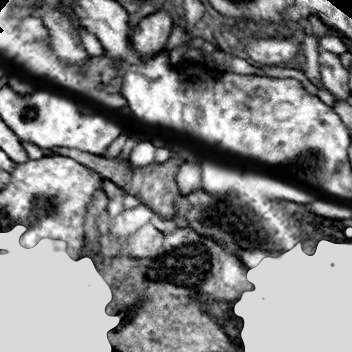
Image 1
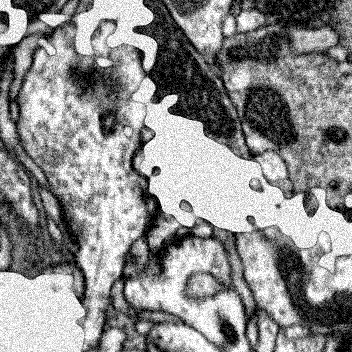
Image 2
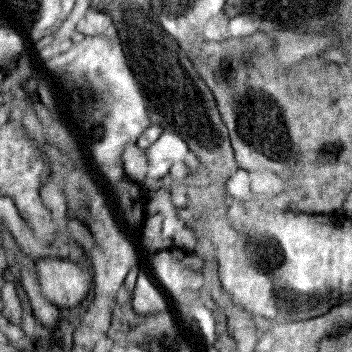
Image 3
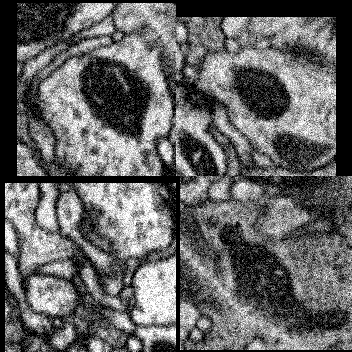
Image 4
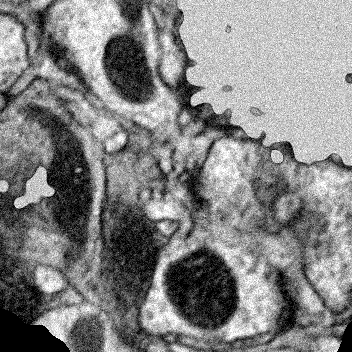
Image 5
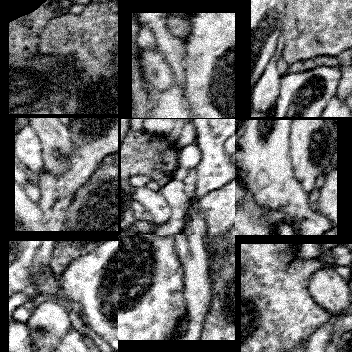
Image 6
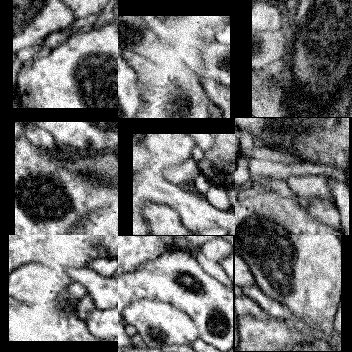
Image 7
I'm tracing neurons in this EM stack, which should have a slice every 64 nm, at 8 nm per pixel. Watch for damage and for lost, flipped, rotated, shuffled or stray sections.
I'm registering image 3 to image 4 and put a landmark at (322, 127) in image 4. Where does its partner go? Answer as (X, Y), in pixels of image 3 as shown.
(320, 279)

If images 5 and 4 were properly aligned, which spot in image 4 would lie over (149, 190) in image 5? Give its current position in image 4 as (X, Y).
(200, 328)

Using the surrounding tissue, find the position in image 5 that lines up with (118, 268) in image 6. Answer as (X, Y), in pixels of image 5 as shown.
(197, 290)

